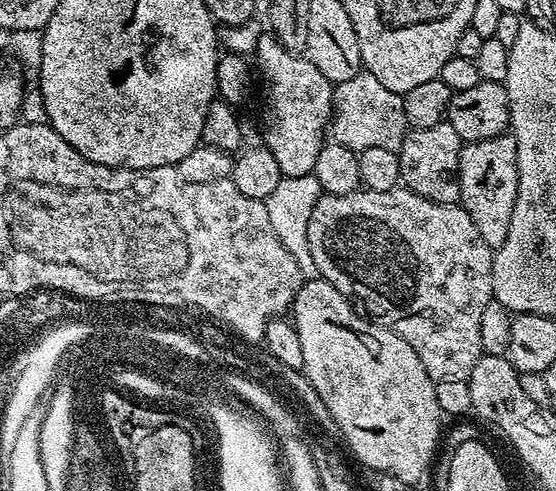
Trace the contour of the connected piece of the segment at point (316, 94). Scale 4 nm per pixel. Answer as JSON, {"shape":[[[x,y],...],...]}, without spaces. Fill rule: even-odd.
{"shape":[[[269,31],[260,32],[253,57],[260,82],[263,81],[263,145],[274,154],[284,178],[312,174],[332,116],[333,85],[306,56],[287,50]]]}

